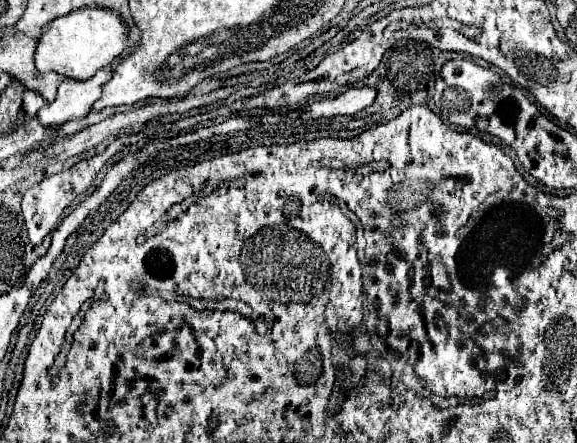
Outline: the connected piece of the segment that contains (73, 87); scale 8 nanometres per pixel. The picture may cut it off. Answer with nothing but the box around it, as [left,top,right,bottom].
[36,70,112,128]

